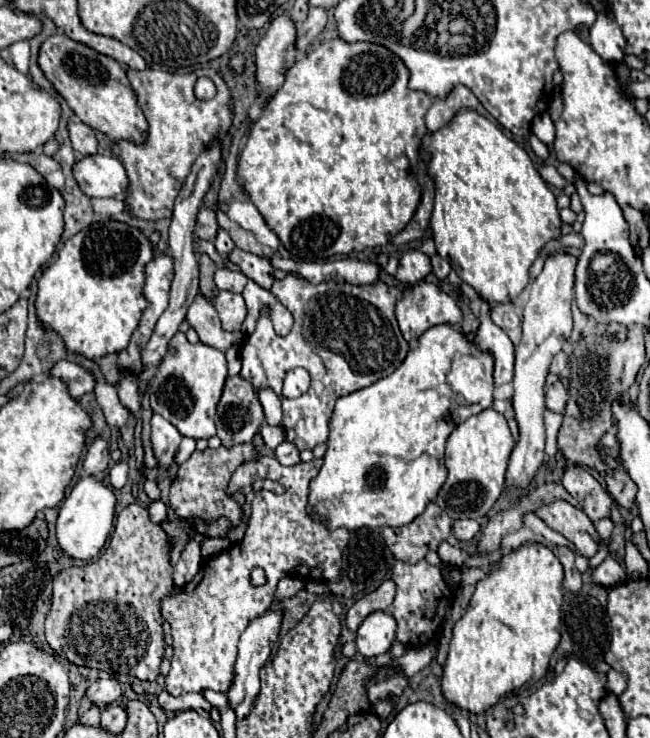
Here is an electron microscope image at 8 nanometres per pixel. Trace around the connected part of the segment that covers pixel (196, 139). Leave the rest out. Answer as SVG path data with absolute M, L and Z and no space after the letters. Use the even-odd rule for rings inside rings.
M127 69L127 77L139 97L139 107L143 109L147 123L149 123L149 141L147 145L133 145L129 141L119 141L113 147L113 155L119 157L121 153L121 161L127 169L129 175L129 197L127 203L131 205L131 213L139 219L163 219L163 217L171 217L173 213L173 203L175 197L183 185L183 179L189 175L191 165L195 163L195 159L199 157L199 153L205 149L205 145L219 133L227 133L229 125L231 125L231 93L229 87L225 85L225 81L213 71L213 69L199 69L187 75L179 75L179 73L165 73L165 71L155 71L155 69L145 69L145 71L133 71ZM199 77L209 77L215 87L217 87L217 95L209 101L199 101L195 97L195 83Z

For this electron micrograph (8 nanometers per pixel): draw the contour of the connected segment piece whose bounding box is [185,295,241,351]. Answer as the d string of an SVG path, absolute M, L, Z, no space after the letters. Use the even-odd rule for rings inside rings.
M203 295L195 297L185 319L197 331L201 343L211 345L221 351L227 351L229 347L233 347L241 337L241 333L227 333L221 329L221 321L217 317L217 311L213 309L211 301L207 301Z

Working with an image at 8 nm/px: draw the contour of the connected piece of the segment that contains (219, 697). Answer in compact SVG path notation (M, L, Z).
M205 690L201 692L205 699L213 706L220 710L228 707L228 699L225 693Z

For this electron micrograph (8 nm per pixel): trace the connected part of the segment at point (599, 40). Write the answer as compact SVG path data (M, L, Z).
M601 11L589 29L589 45L609 65L619 65L625 55L625 37L613 15Z

